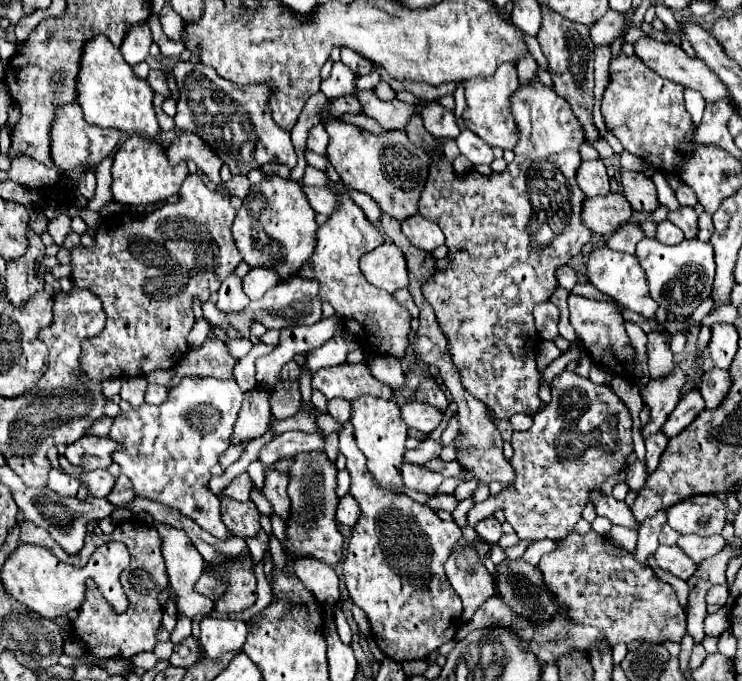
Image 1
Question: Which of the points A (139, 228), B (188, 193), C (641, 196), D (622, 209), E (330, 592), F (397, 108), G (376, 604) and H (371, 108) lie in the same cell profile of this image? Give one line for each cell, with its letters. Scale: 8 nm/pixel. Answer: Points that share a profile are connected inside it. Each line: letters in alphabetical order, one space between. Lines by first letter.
A B
C
D
E
F H
G

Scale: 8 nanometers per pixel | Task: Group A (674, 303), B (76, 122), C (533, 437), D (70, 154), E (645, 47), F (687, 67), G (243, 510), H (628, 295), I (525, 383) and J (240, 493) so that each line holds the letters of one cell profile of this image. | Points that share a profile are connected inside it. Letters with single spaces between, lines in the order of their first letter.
A
B D
C
E F
G
H
I
J

